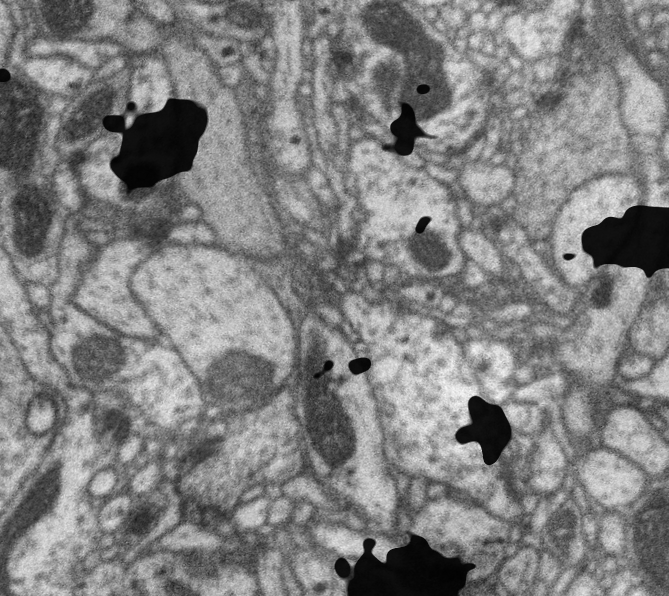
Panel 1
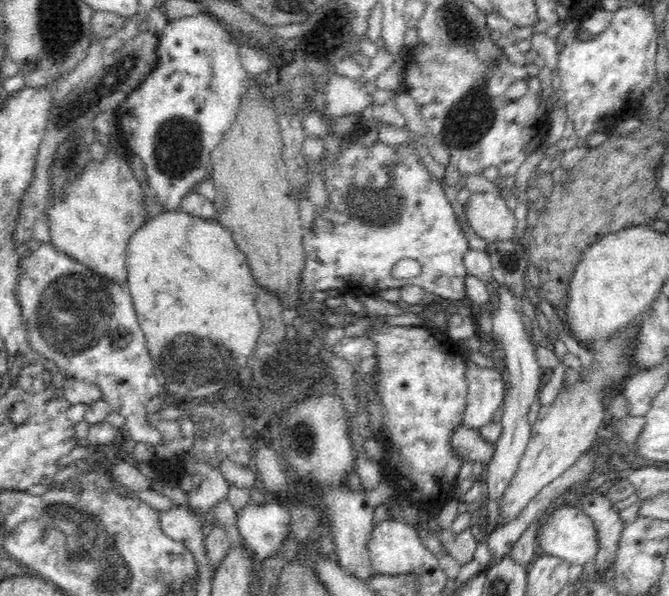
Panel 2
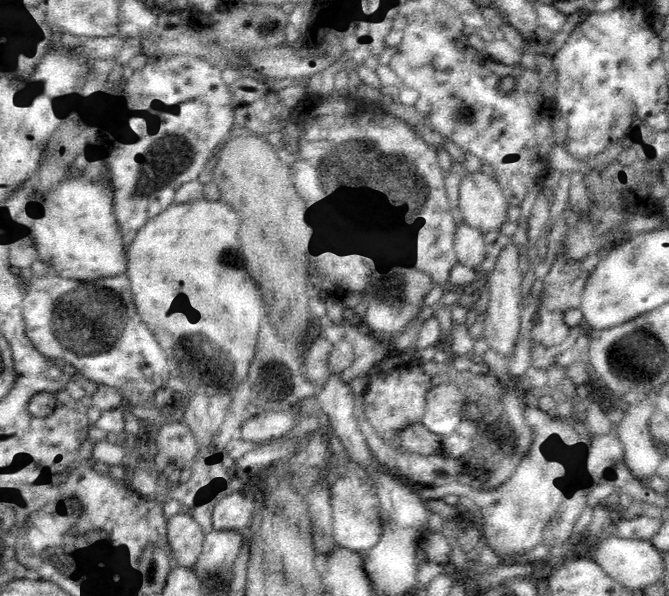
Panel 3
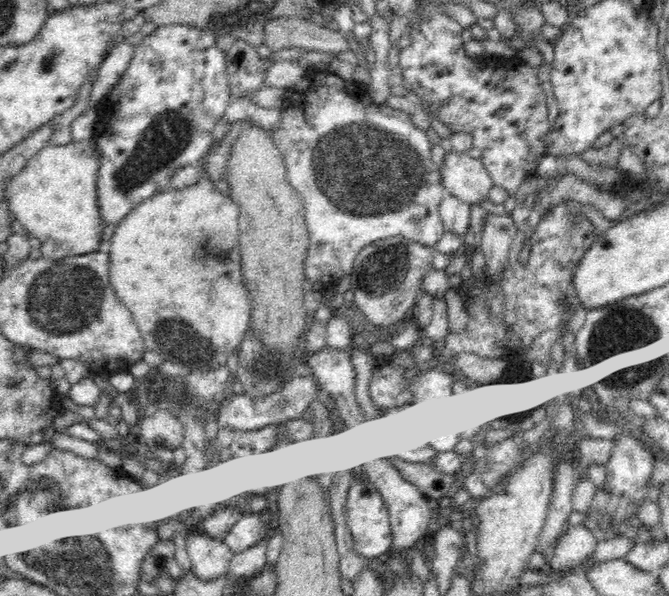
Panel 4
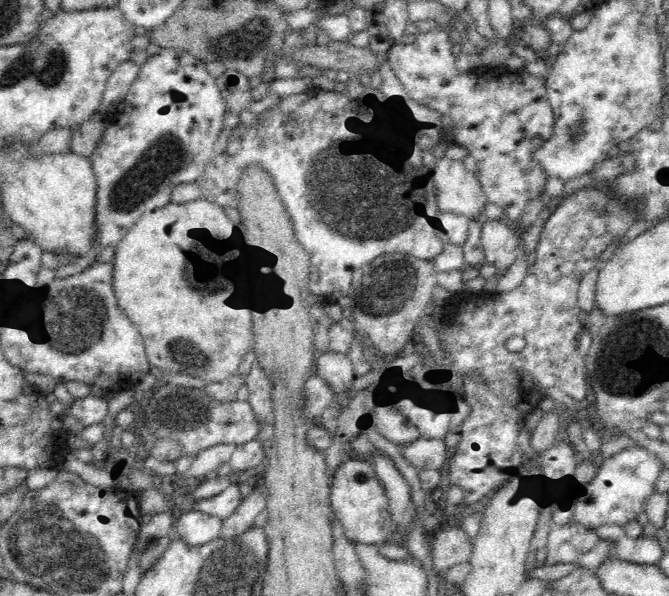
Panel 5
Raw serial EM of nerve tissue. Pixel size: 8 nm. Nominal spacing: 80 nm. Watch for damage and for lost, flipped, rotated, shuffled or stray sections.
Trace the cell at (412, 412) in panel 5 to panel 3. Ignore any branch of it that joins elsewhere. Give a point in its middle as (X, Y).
(444, 401)

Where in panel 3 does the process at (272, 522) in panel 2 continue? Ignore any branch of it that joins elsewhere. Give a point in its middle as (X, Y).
(231, 510)

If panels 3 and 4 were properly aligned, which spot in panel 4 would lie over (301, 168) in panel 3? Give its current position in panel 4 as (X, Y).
(302, 158)

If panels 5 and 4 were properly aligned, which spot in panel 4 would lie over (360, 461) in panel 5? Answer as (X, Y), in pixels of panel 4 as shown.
(366, 478)

